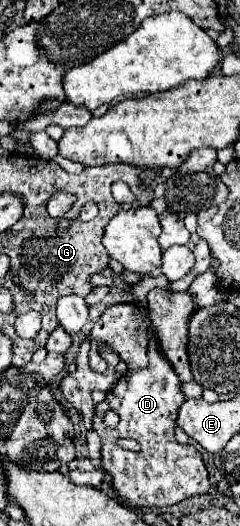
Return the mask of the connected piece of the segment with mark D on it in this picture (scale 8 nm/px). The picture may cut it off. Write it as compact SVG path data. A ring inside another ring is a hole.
M115 304L109 306L101 318L93 324L91 332L89 332L89 340L91 340L91 352L89 352L89 364L95 372L105 372L107 362L99 356L99 342L107 342L113 352L119 354L119 358L123 362L127 362L127 372L117 380L117 384L107 392L105 400L101 404L97 404L95 410L95 420L93 420L93 428L99 434L103 448L101 448L101 466L109 472L109 476L113 478L113 488L115 494L119 496L121 502L129 504L129 506L171 506L177 504L185 498L191 498L195 494L205 494L209 490L209 476L207 476L207 468L203 464L201 452L193 446L181 446L175 440L175 420L177 420L177 410L179 406L185 402L185 394L181 392L181 380L175 374L173 366L169 364L169 360L161 354L159 350L159 340L153 332L149 332L151 322L149 322L149 310L141 308L139 304ZM113 410L119 414L119 424L117 428L105 428L103 424L103 416ZM121 438L133 438L141 444L139 452L131 452L131 450L123 450L117 442Z

